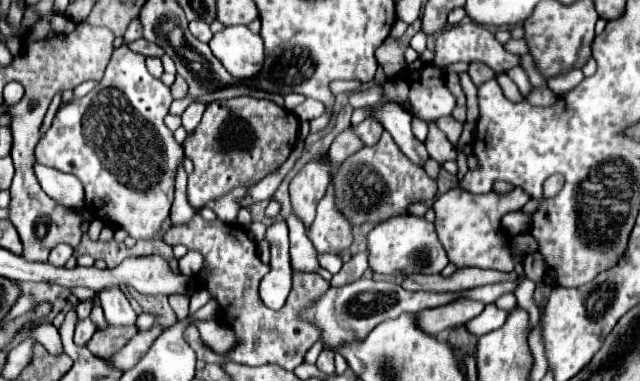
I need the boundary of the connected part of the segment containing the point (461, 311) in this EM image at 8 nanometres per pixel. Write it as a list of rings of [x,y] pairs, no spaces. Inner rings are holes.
[[[456,298],[450,304],[422,310],[418,314],[418,326],[428,334],[440,334],[446,328],[454,328],[466,324],[468,320],[476,318],[484,310],[484,304],[478,300]]]

